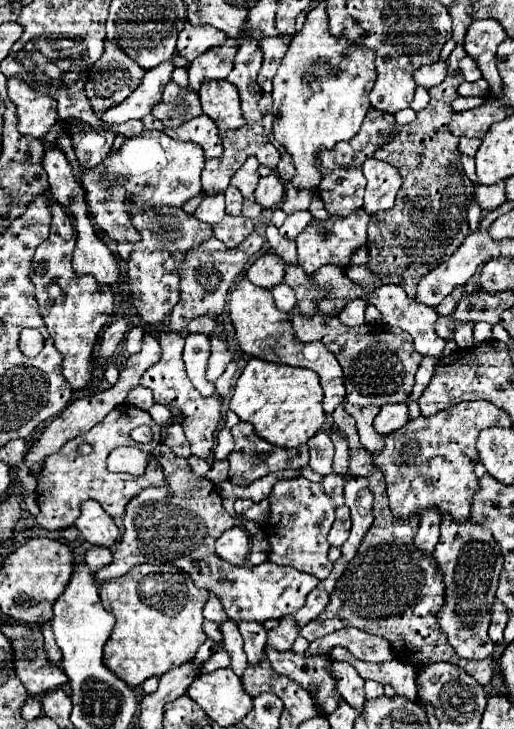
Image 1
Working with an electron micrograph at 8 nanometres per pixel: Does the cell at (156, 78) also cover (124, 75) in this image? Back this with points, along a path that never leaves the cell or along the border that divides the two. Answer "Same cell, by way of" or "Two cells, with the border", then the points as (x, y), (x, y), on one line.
Two cells, with the border (98, 116), (114, 106), (119, 106), (126, 100), (142, 82), (145, 71)

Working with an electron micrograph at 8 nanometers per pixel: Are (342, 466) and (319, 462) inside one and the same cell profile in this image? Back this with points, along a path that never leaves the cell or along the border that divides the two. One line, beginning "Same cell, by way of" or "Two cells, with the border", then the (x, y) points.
Two cells, with the border (328, 431), (329, 437), (332, 439), (333, 445), (335, 446), (333, 472)

